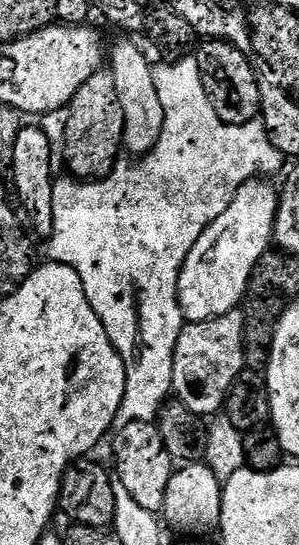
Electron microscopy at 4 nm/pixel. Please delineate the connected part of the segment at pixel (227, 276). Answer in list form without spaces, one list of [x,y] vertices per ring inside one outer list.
[[[256,177],[250,179],[245,185],[241,185],[229,209],[225,209],[225,213],[221,213],[221,217],[217,217],[217,221],[213,221],[213,225],[209,225],[205,233],[201,233],[201,237],[197,237],[197,245],[193,245],[189,257],[185,257],[185,265],[179,274],[179,304],[187,323],[216,319],[236,310],[244,302],[249,277],[273,243],[275,217],[279,208],[279,191],[276,184],[274,187],[271,183],[274,182],[263,177]]]

